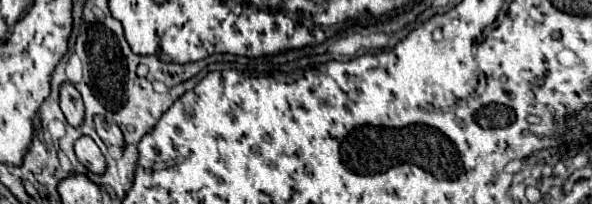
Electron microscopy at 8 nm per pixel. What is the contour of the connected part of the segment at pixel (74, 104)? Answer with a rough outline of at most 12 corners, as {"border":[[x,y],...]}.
{"border":[[60,85],[60,109],[72,127],[84,117],[76,87]]}

